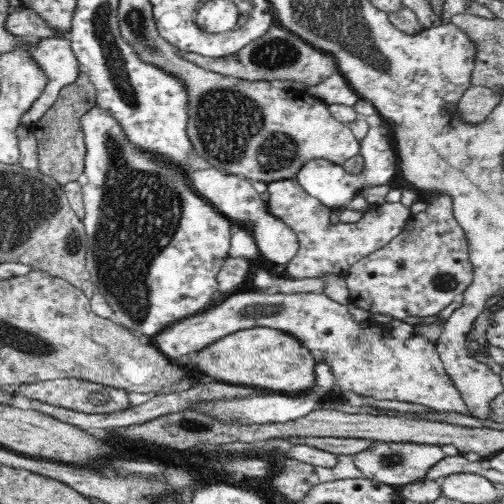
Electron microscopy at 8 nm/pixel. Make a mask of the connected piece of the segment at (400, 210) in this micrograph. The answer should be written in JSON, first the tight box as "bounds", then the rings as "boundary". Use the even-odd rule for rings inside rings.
{"bounds":[271,202,412,279],"boundary":[[[388,202],[372,206],[358,222],[330,225],[328,212],[271,212],[281,218],[298,234],[300,248],[296,256],[287,262],[285,276],[292,279],[316,277],[320,272],[345,273],[358,260],[386,246],[402,232],[412,214],[401,202]]]}

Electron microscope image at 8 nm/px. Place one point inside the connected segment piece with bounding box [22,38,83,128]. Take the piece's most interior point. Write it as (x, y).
(55, 55)

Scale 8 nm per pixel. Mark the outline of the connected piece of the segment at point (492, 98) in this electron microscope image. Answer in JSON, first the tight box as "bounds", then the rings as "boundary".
{"bounds":[460,86,502,123],"boundary":[[[472,86],[460,100],[462,117],[470,123],[483,121],[502,100],[500,92],[480,86]]]}

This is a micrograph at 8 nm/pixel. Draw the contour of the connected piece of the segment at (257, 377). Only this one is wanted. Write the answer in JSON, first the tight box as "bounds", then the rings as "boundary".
{"bounds":[197,328,318,392],"boundary":[[[272,328],[242,330],[220,340],[220,344],[197,353],[197,365],[208,376],[274,392],[303,392],[314,388],[318,384],[314,371],[316,364],[318,358],[315,353],[308,350],[295,336]]]}

